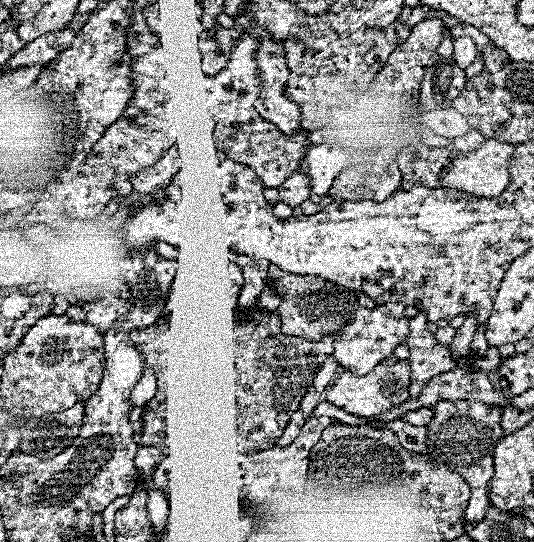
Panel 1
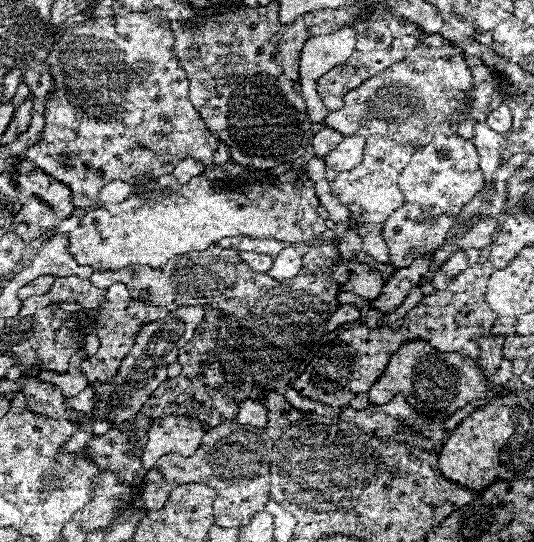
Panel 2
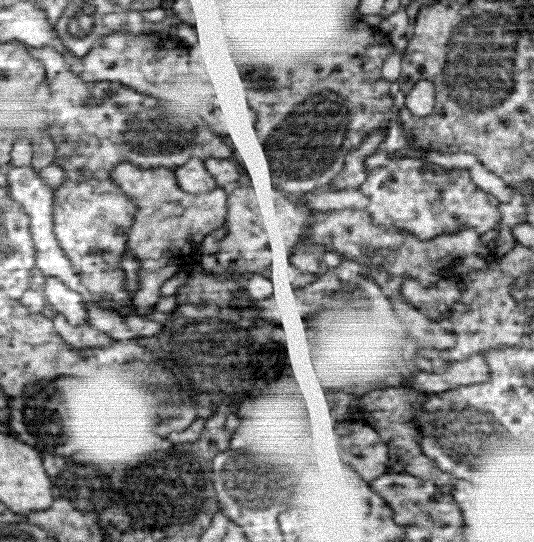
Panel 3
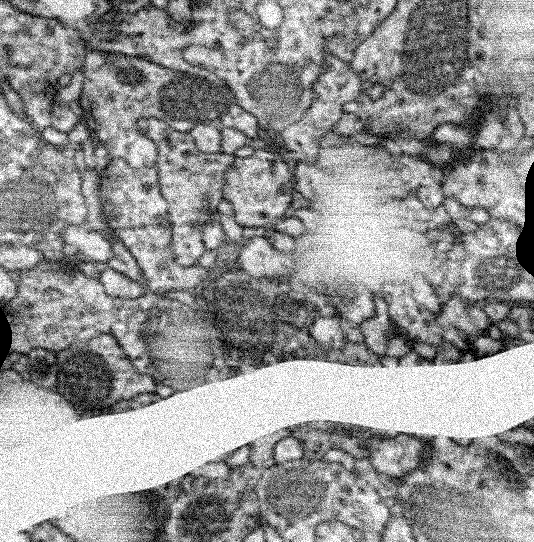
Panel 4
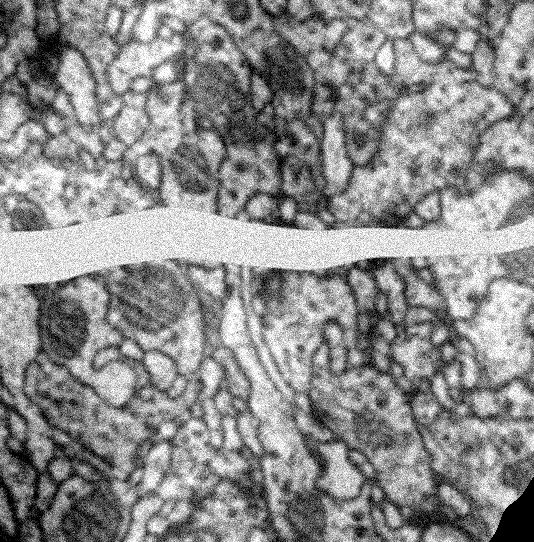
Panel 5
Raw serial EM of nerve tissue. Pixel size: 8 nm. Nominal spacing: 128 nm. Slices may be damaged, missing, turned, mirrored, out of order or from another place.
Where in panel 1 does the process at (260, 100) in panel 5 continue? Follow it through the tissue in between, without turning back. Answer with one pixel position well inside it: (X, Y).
(295, 189)

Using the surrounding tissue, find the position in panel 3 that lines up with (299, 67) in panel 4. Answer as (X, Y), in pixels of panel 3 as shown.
(341, 104)

